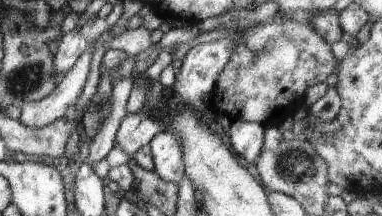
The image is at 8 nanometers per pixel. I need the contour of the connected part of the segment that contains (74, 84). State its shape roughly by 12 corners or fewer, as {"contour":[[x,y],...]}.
{"contour":[[87,46],[45,98],[22,104],[19,122],[40,129],[65,116],[83,92]]}

